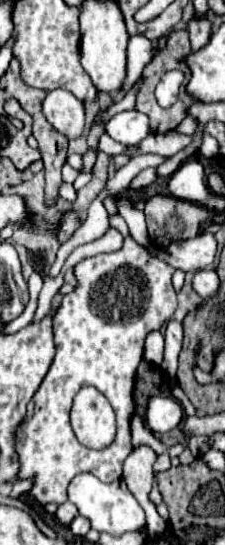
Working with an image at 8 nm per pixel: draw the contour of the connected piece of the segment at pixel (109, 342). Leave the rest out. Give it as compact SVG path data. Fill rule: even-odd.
M132 237L124 239L120 251L88 257L74 267L78 285L72 293L64 295L58 311L54 313L56 357L32 399L32 417L22 425L20 435L16 435L16 451L22 465L18 479L34 479L30 493L38 503L62 505L66 501L68 483L84 471L106 483L122 477L122 463L132 451L132 393L136 369L142 361L144 337L150 331L164 327L176 309L176 293L172 287L174 271L174 267L150 255L150 251L138 245ZM84 385L96 387L116 411L116 439L102 451L80 447L68 421L72 399Z

